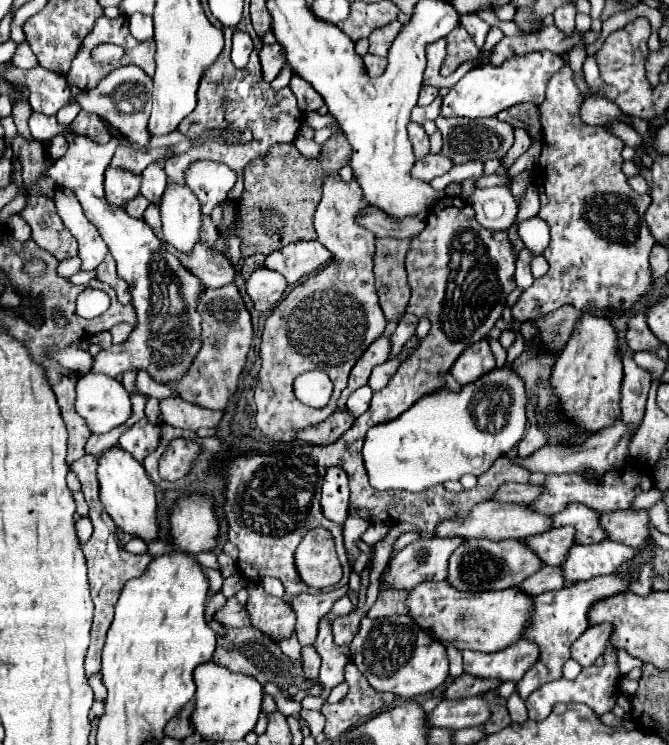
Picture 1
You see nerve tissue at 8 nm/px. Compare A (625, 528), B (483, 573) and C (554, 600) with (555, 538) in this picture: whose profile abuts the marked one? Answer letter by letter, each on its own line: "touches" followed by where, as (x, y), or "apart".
A: apart
B: touches (533, 552)
C: apart

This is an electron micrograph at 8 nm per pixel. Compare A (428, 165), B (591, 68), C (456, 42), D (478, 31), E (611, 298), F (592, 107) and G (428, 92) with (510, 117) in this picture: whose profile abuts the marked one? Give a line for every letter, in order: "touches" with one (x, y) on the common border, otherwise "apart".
A: apart
B: apart
C: apart
D: apart
E: touches (539, 120)
F: apart
G: apart

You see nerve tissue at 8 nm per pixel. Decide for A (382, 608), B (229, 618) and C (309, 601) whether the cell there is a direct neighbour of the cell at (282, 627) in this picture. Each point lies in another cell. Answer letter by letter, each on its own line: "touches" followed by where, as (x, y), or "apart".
A: apart
B: touches (248, 615)
C: touches (295, 614)

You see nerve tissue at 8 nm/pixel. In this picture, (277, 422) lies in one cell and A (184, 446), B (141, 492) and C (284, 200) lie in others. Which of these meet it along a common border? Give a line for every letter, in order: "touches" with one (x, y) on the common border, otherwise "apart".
A: apart
B: apart
C: touches (319, 201)

